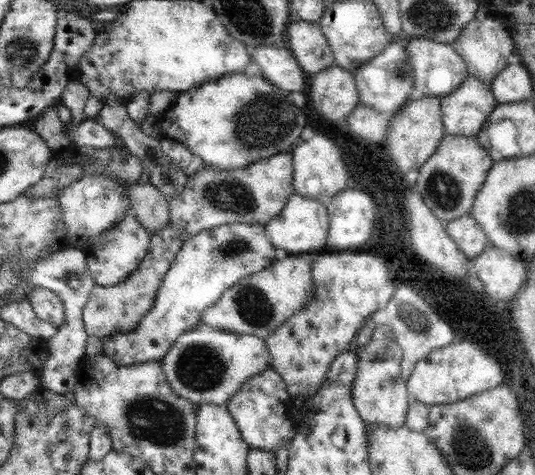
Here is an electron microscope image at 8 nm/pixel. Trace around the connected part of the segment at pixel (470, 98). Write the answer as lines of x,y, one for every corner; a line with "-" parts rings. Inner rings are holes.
467,75
450,93
439,96
445,134
475,136
497,104
488,86

